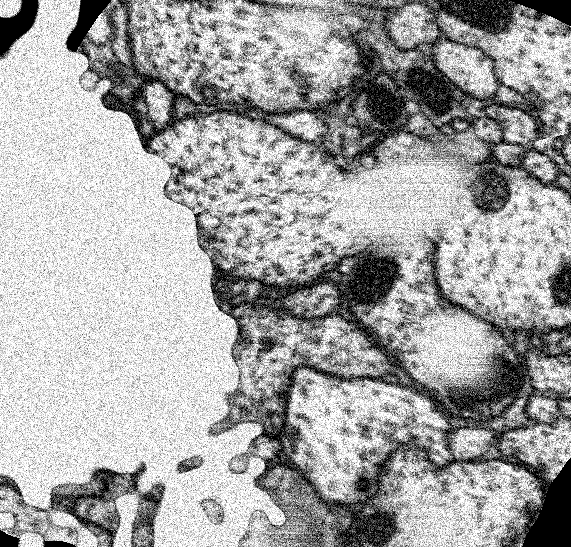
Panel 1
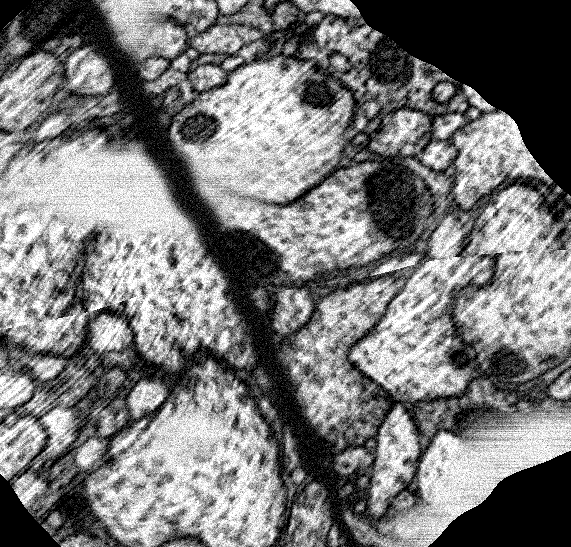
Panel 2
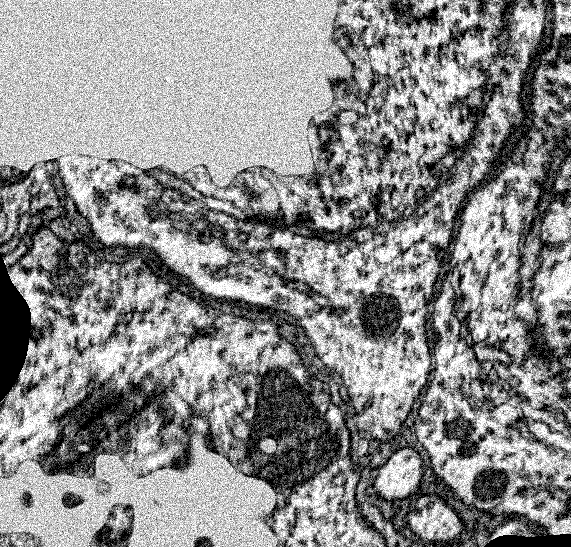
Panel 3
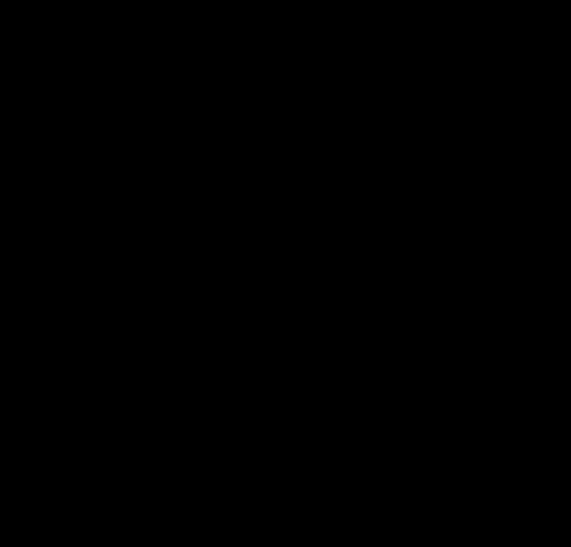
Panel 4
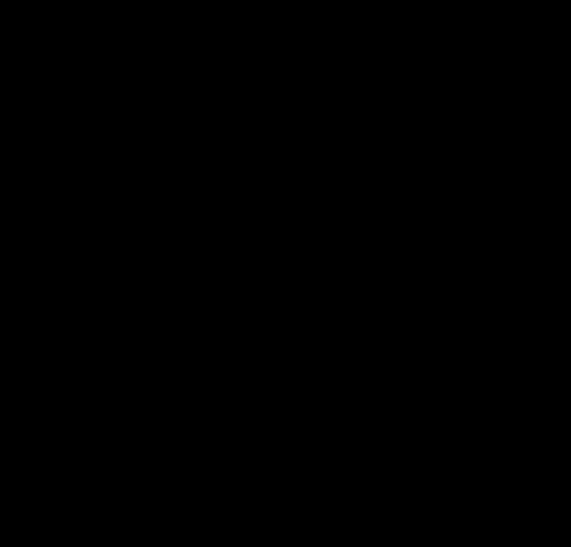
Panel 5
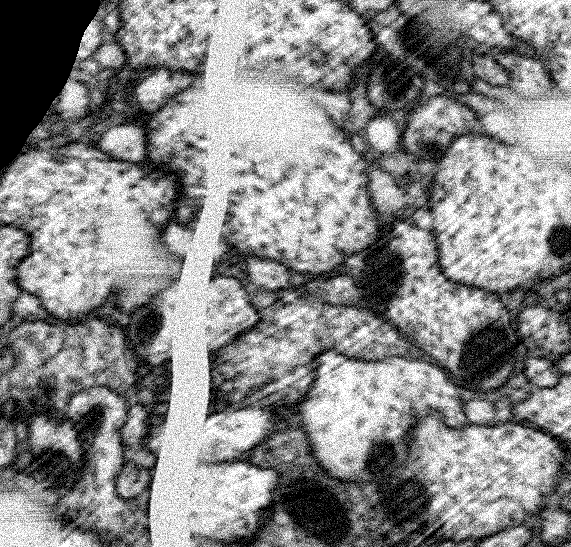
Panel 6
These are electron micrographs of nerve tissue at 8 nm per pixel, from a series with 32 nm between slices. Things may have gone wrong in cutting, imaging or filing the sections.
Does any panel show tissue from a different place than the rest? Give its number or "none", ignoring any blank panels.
3

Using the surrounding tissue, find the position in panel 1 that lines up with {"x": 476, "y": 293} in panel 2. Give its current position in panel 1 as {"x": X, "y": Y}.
{"x": 422, "y": 460}

